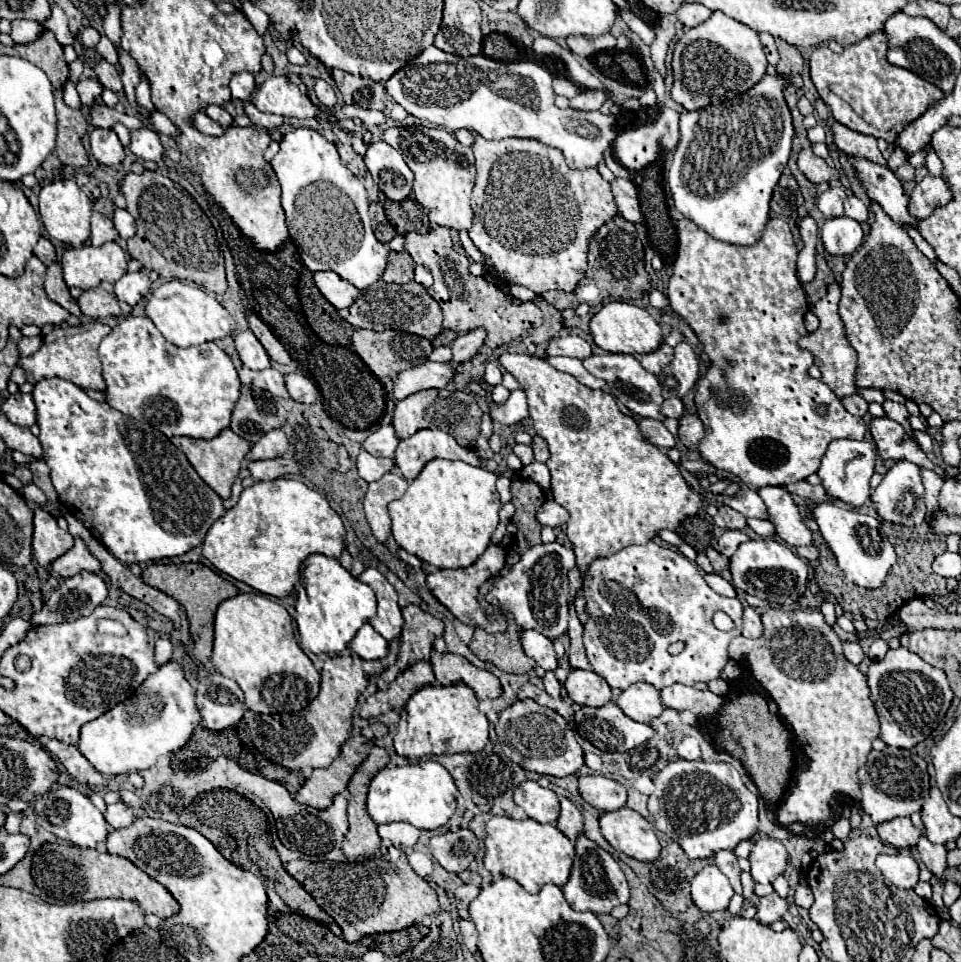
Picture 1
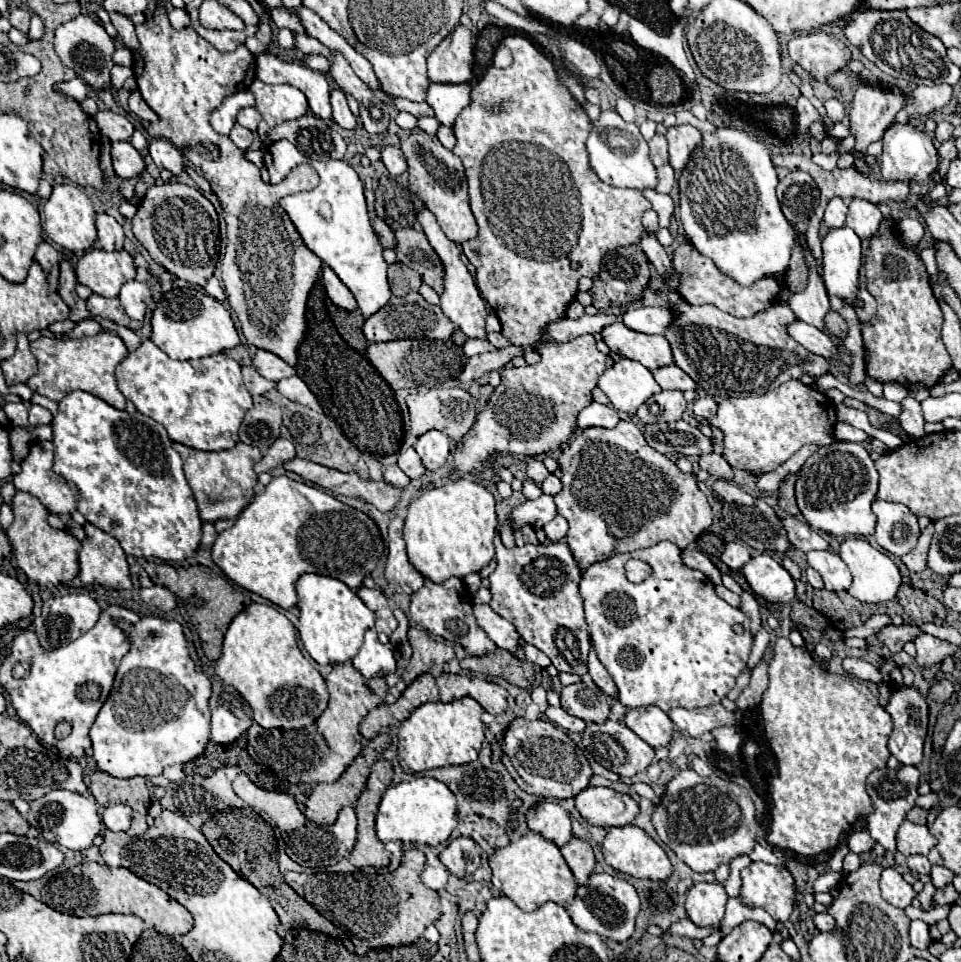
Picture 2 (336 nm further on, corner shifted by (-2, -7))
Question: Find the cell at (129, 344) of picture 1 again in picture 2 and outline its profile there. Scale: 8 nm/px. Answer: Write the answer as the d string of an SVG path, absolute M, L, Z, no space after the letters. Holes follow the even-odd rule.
M142 340L142 344L130 352L116 366L116 380L120 392L132 400L136 410L144 416L150 416L158 424L168 430L168 436L174 442L196 450L228 450L238 442L238 428L242 424L244 414L252 404L252 396L246 390L240 374L240 364L226 354L212 354L200 360L172 360L166 352L162 352L152 340Z

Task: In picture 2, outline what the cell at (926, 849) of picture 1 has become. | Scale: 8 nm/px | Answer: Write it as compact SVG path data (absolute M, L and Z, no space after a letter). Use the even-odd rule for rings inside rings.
M908 856L908 868L920 876L928 876L932 864L928 862L926 856Z

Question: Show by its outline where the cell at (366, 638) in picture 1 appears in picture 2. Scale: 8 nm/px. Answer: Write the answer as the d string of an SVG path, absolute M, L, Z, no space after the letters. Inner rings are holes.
M368 630L362 648L358 654L352 658L354 668L364 676L364 678L374 678L374 676L386 676L396 670L396 660L392 646L382 644L378 640L376 630Z

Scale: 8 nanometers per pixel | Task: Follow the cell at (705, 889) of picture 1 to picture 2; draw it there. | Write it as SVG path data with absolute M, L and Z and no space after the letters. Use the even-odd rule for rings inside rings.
M718 882L694 884L694 888L690 888L686 898L688 918L696 926L714 926L724 918L726 900L728 894L722 884Z

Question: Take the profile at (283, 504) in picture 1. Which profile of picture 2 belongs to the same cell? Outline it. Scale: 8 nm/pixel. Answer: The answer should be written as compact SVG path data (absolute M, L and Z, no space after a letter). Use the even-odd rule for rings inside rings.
M288 476L272 478L270 484L264 488L264 492L256 494L254 500L240 512L236 524L220 532L212 546L214 564L232 582L286 610L296 606L296 580L302 574L314 572L314 574L332 576L348 584L352 590L358 590L366 574L370 574L376 568L380 556L384 556L384 544L380 532L364 512L338 502L334 496L314 486L290 480Z

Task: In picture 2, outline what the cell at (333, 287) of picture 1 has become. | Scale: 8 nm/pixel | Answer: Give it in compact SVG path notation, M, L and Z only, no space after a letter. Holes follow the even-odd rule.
M326 266L322 268L322 284L324 284L324 290L326 290L328 298L330 298L336 306L340 306L340 308L344 308L344 310L348 310L348 312L352 312L352 310L358 308L352 292L340 282L338 276L336 276L330 268L326 268Z

